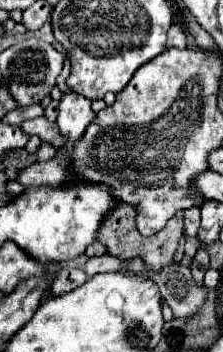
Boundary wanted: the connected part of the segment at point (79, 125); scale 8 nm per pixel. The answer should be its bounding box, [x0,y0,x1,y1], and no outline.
[57,92,95,156]

